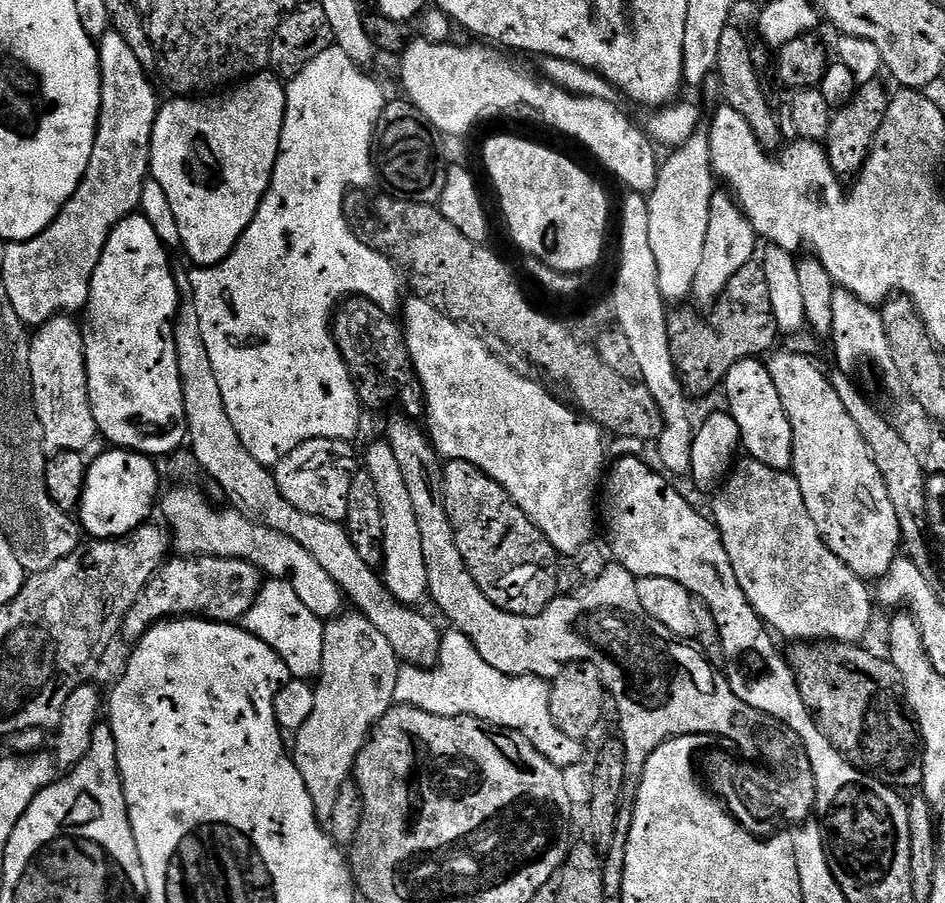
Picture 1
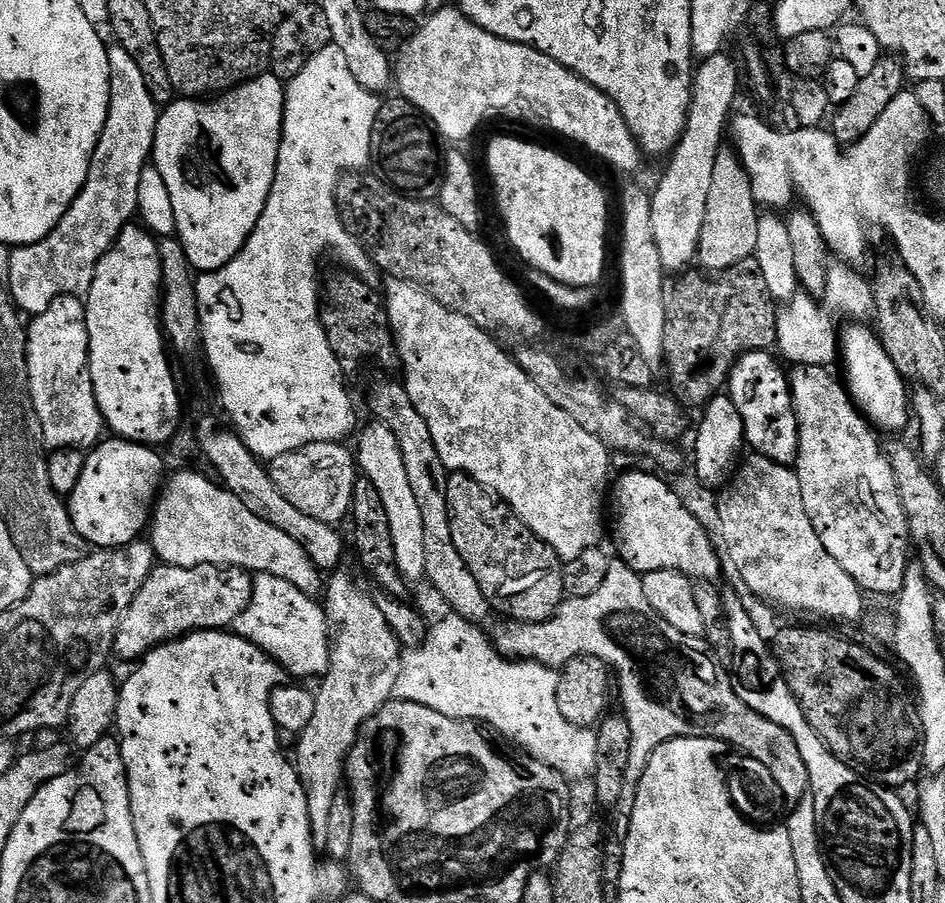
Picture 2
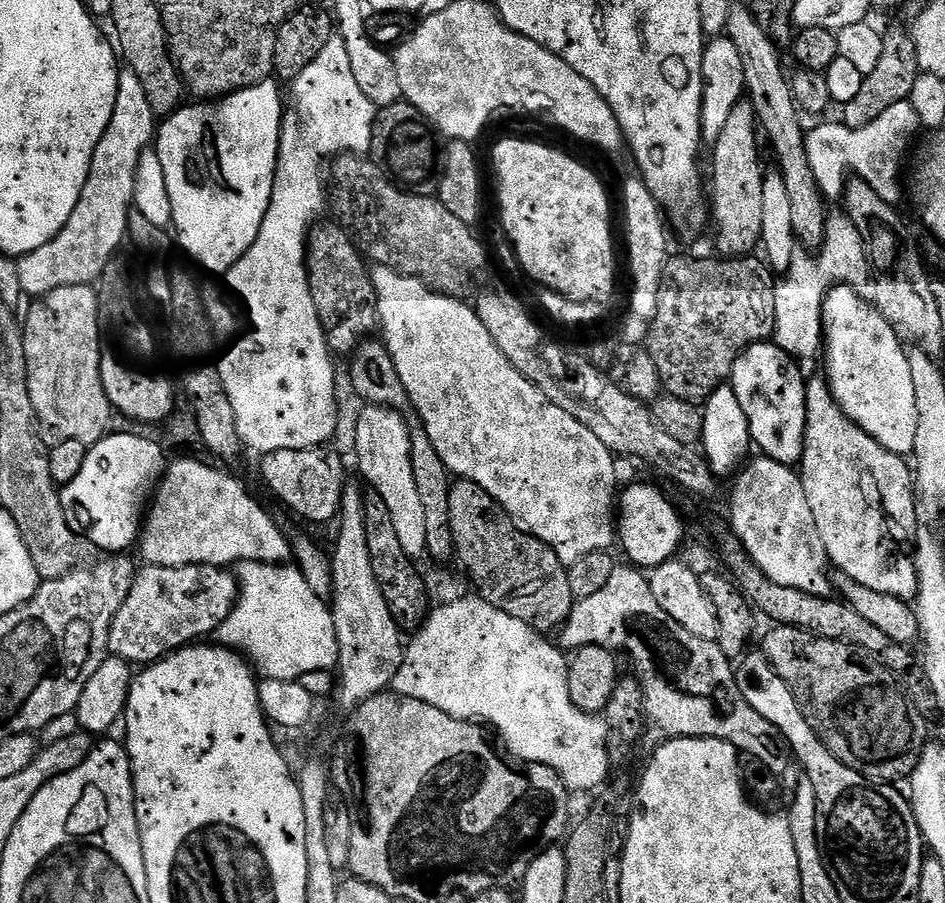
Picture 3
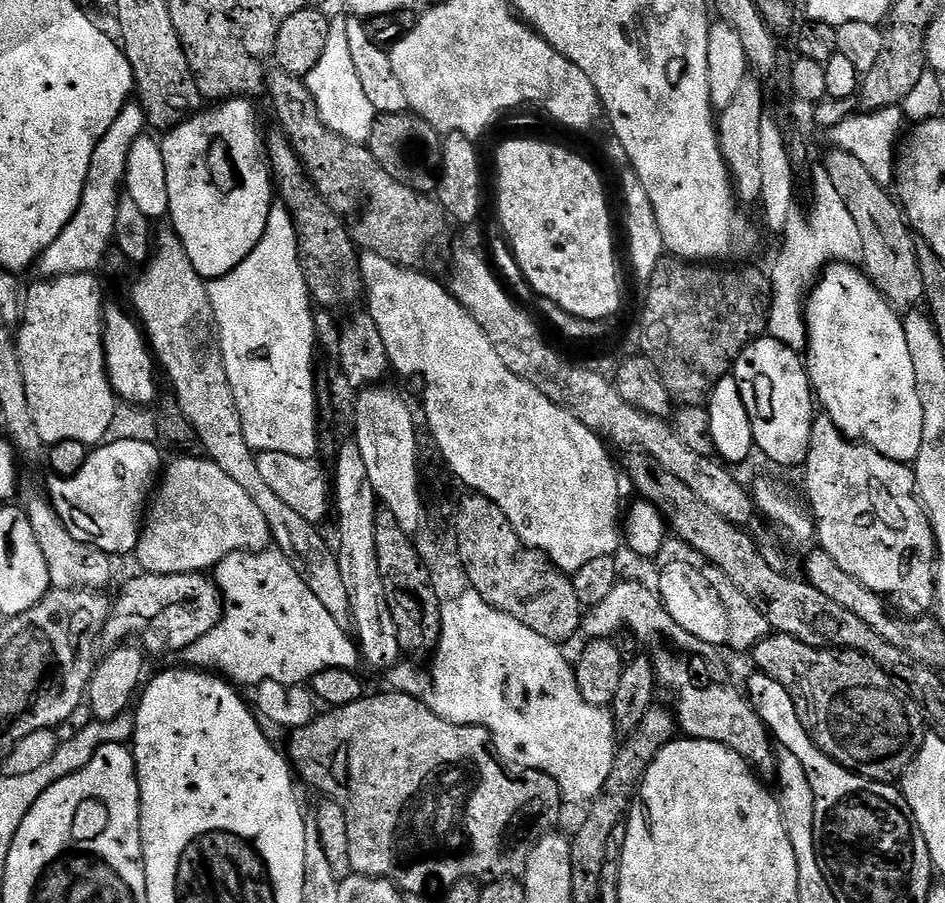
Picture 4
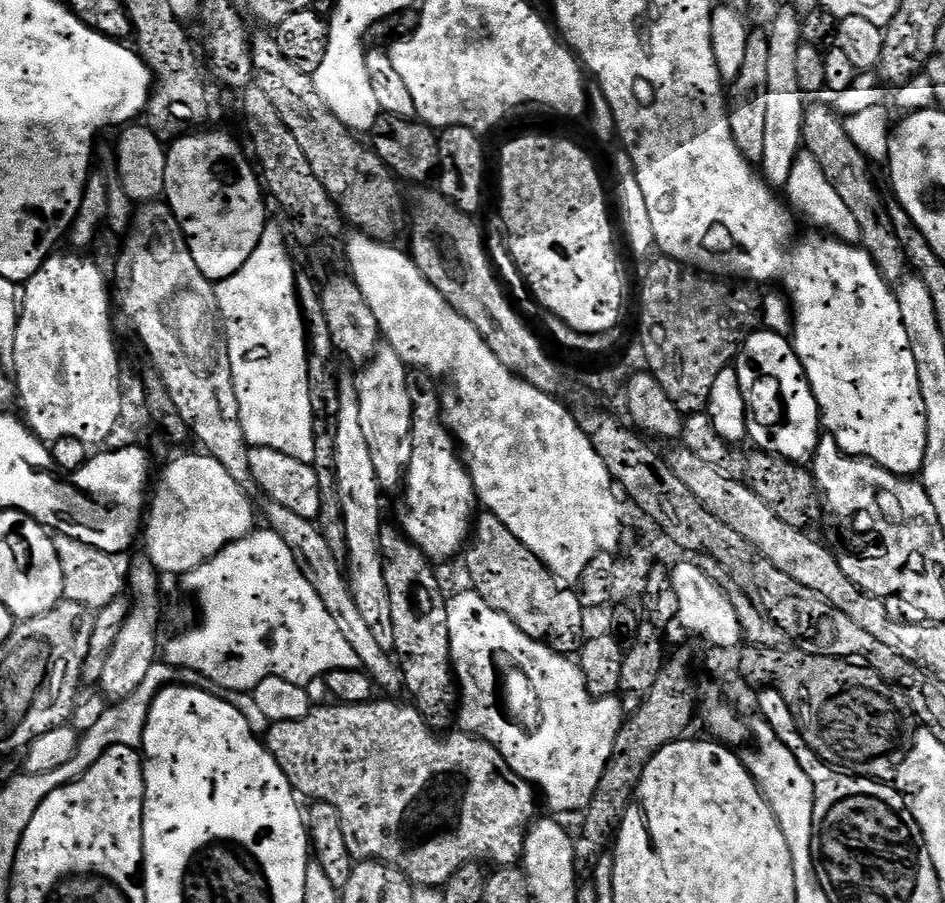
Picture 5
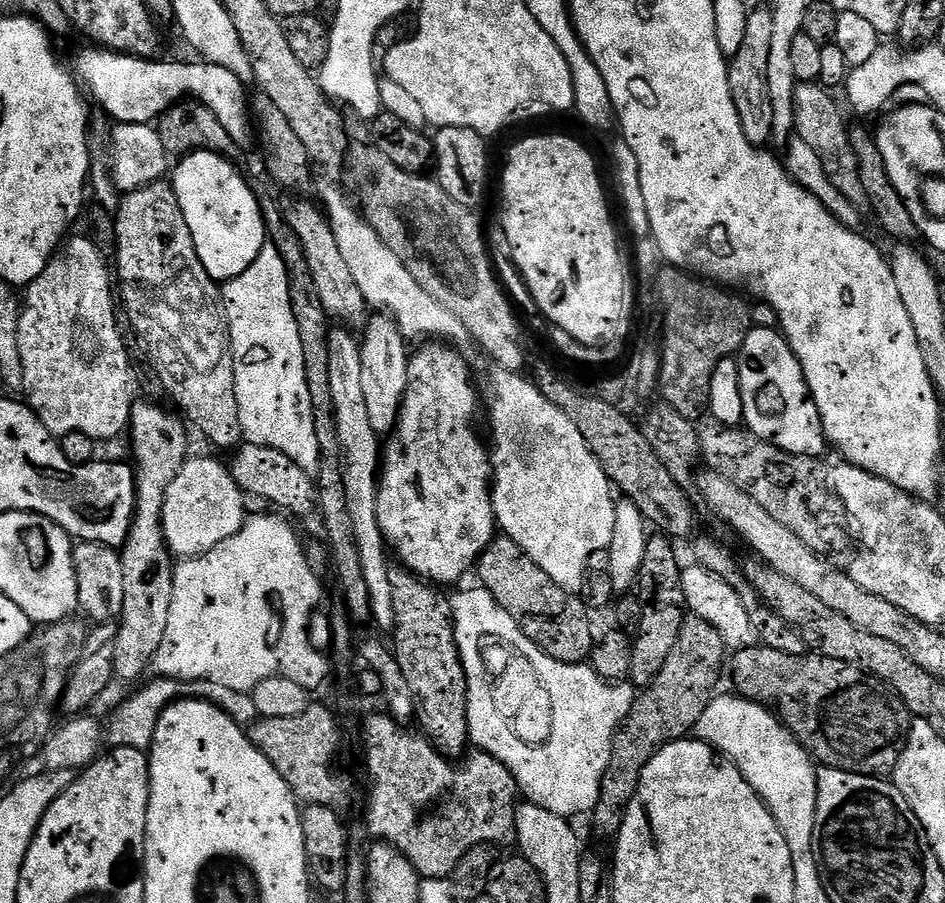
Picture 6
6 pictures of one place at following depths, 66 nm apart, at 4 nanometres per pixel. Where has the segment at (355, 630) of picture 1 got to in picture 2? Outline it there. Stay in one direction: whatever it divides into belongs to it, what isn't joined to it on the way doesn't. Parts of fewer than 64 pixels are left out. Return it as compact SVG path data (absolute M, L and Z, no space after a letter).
M337 570L326 580L322 607L328 620L330 662L319 681L320 692L315 693L314 718L310 718L306 730L298 733L294 753L296 772L306 794L312 841L317 850L326 846L331 808L334 798L342 791L348 752L360 737L360 727L393 699L402 655L402 645L390 630L377 597L367 596L356 585L355 578L344 571Z

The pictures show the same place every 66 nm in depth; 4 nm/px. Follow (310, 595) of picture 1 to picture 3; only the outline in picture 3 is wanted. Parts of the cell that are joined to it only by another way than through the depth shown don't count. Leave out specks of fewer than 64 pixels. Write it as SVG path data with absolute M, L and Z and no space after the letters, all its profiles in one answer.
M176 460L167 465L164 479L160 481L151 501L150 511L138 540L139 548L144 555L145 565L153 564L167 568L191 564L238 566L243 560L282 564L292 560L289 537L284 537L284 532L276 525L275 518L230 473L219 472L200 460Z

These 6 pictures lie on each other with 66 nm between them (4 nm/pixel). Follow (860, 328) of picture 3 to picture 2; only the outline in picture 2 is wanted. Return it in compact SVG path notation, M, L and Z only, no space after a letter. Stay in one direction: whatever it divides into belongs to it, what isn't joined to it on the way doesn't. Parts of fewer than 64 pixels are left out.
M875 331L841 335L839 351L842 353L842 362L844 360L842 376L846 381L848 395L851 396L853 404L860 409L864 419L881 433L900 432L907 426L908 420L910 424L909 385L898 370L898 366L894 366L879 335Z

